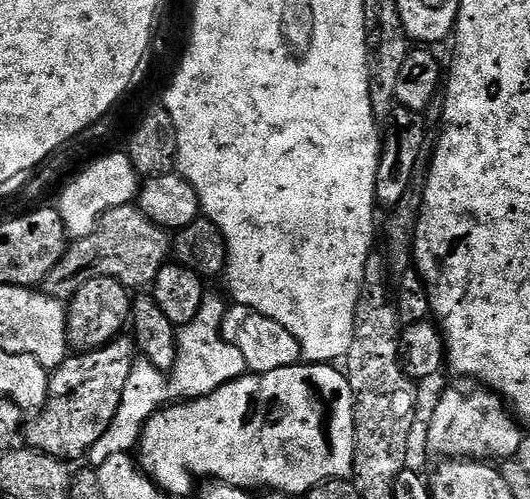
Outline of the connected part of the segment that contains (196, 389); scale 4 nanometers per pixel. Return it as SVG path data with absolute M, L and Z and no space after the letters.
M204 297L195 319L178 331L178 354L171 375L157 369L149 360L136 359L125 382L117 413L88 454L87 462L91 467L98 470L101 464L109 460L109 456L134 451L143 434L144 424L157 410L176 401L205 398L217 388L248 373L245 356L241 356L241 352L237 352L237 348L223 336L223 318L228 309L228 303L223 303L221 299Z

